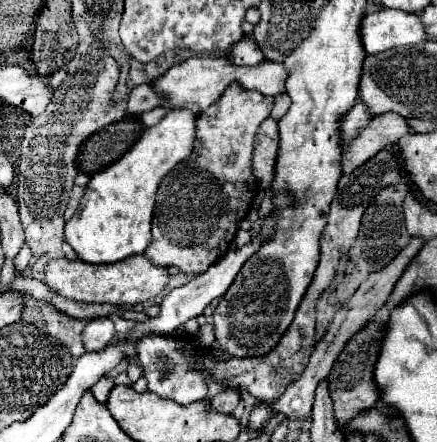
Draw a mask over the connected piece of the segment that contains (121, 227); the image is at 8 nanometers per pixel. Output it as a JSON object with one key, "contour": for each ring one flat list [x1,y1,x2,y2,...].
{"contour":[[165,115,161,123,143,131,143,137,113,165,95,173,87,183,87,191,75,211,75,215,65,225,65,241,75,249,77,257,85,263,117,263,131,255,139,255,147,249,151,241,151,219,153,219,153,205,159,181,183,159,187,159,193,151,195,141,195,115]]}

